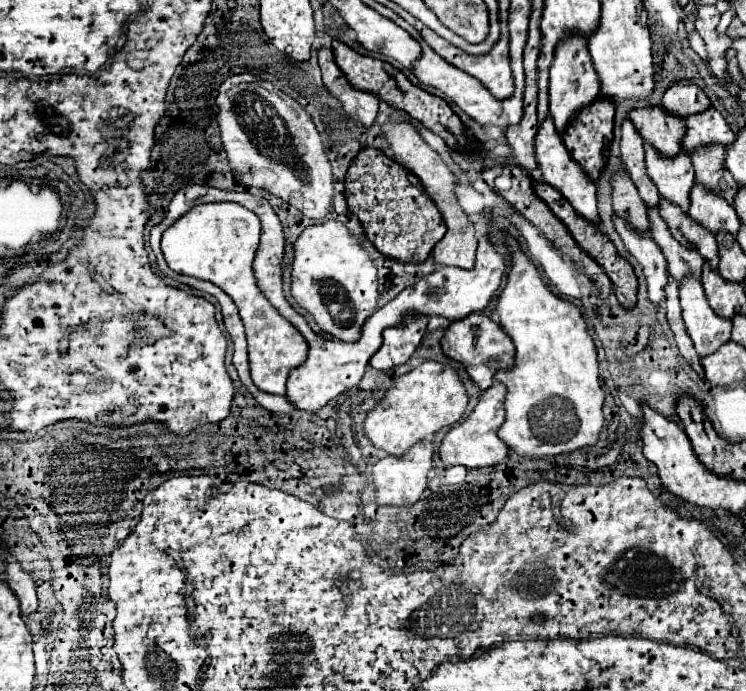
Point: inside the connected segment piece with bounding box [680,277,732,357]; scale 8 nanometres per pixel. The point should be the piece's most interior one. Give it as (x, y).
(708, 331)

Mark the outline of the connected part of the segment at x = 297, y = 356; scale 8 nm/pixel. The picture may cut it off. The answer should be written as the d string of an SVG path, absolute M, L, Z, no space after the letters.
M206 203L206 205L196 205L190 213L182 215L170 229L164 231L162 235L162 251L166 257L166 263L172 271L190 275L196 279L212 281L218 285L222 291L226 291L232 301L236 303L240 311L240 319L246 327L246 337L248 337L248 355L250 355L250 371L252 371L252 381L260 391L274 393L274 395L286 395L286 379L290 369L302 365L308 355L308 343L306 339L298 333L298 329L284 319L272 305L270 301L262 295L262 291L256 285L252 261L256 257L256 249L260 243L260 219L256 213L250 209L238 205L238 203Z

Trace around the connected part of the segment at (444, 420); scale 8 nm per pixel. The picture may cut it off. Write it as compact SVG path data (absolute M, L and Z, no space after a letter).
M424 361L416 369L394 379L394 385L386 391L384 399L366 415L364 433L374 447L388 455L404 455L414 443L432 437L442 427L454 425L464 415L468 395L458 373L442 363Z

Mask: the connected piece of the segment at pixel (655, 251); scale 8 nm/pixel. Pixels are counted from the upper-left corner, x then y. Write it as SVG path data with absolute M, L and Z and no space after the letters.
M616 213L612 215L614 227L618 235L622 237L626 249L638 259L638 263L644 269L646 283L648 283L648 299L658 305L664 299L664 283L668 281L668 271L666 271L666 259L660 253L660 247L648 233L638 233L632 229L622 217Z

